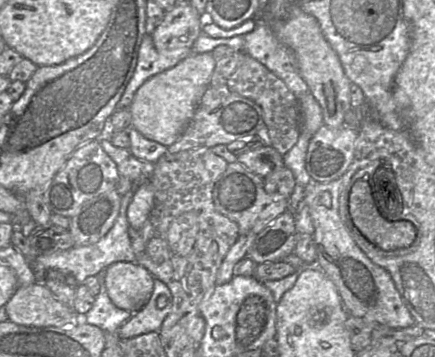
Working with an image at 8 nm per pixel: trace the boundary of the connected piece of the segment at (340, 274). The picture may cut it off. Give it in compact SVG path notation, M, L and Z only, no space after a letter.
M342 177L327 183L311 180L304 191L314 224L316 266L335 284L349 315L378 322L391 329L415 324L390 273L375 264L356 244L339 214Z

